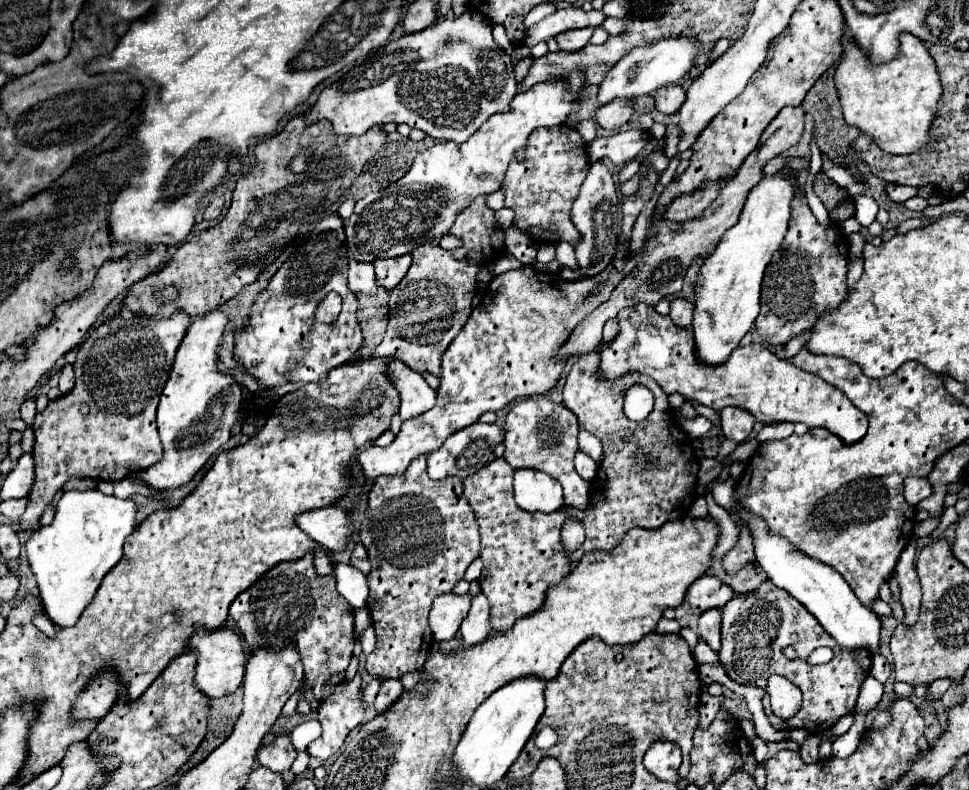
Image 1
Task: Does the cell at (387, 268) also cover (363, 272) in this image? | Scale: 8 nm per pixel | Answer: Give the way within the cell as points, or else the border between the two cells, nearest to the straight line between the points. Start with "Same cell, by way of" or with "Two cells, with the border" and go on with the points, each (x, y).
Two cells, with the border (373, 262), (376, 281), (378, 282), (379, 288)

